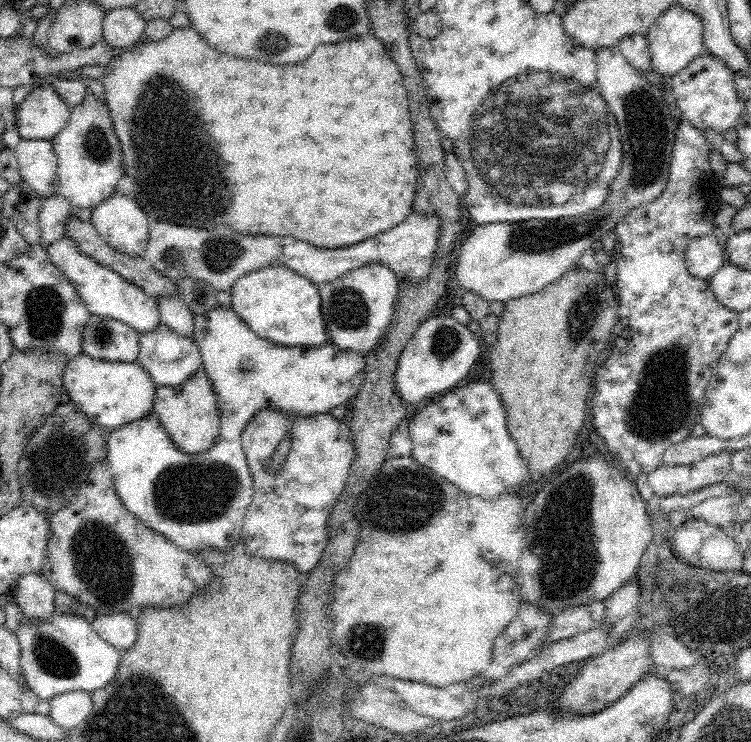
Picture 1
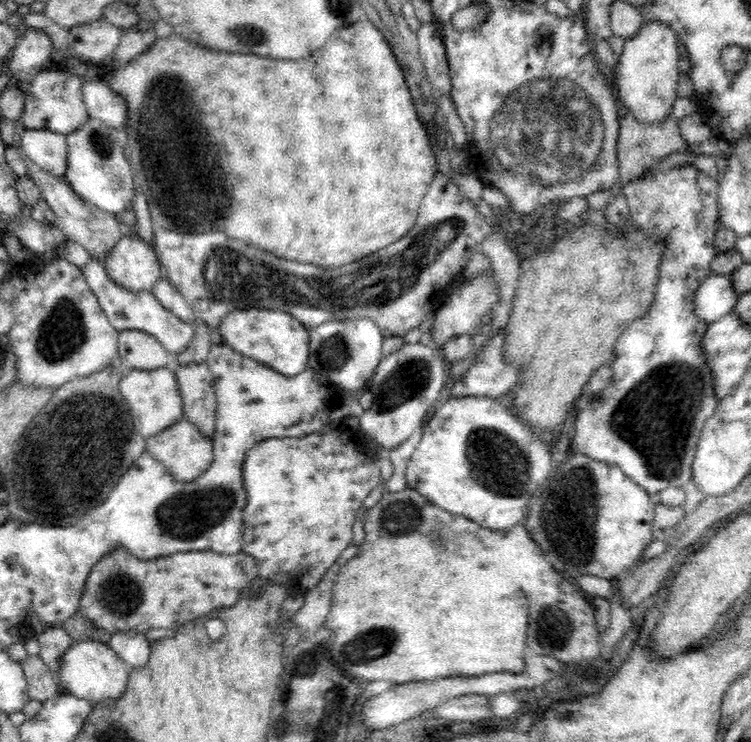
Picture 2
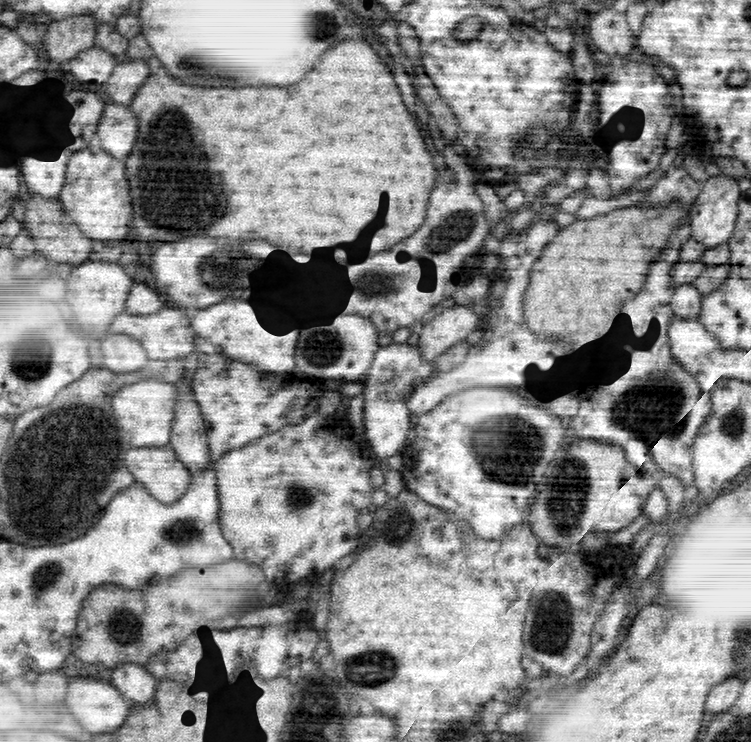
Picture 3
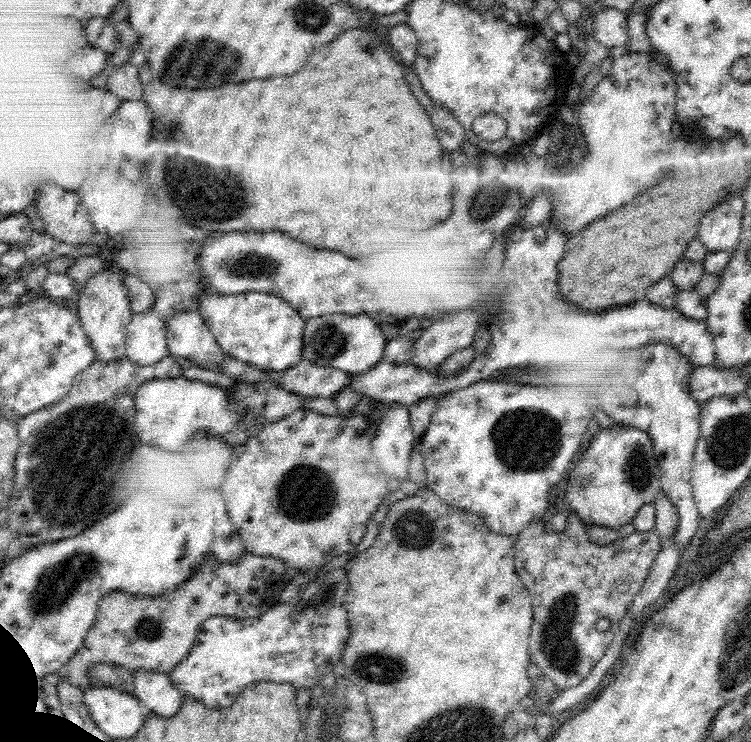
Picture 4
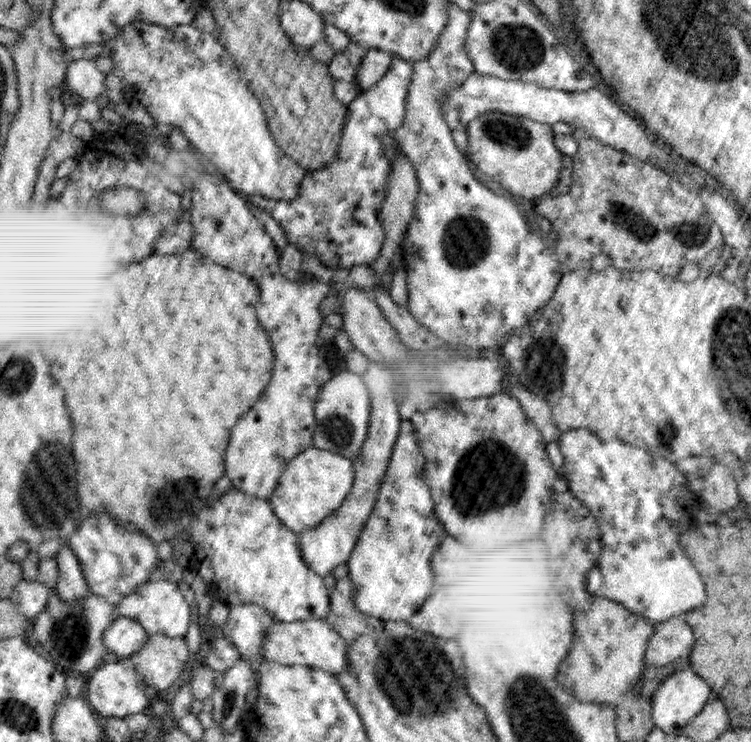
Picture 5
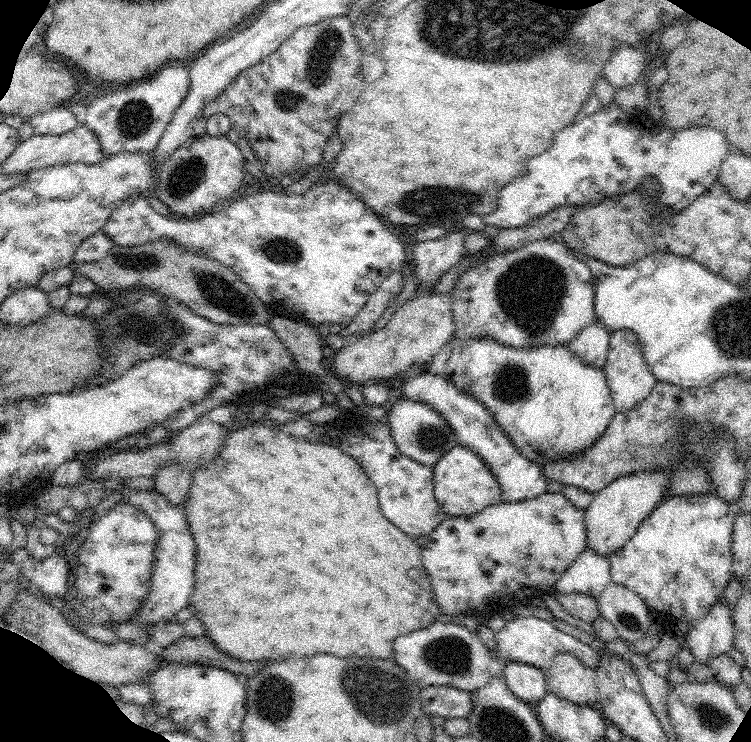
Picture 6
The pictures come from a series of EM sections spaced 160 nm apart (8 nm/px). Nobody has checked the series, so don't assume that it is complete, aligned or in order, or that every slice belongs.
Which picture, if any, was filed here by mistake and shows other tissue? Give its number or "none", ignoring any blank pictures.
none

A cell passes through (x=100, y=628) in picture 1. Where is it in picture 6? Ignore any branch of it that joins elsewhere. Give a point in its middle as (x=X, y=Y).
(x=739, y=173)

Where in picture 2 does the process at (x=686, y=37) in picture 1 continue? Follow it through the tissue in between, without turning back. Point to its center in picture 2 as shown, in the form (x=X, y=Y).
(x=646, y=77)

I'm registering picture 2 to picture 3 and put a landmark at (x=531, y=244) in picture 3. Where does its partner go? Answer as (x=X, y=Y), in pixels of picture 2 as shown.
(x=540, y=237)

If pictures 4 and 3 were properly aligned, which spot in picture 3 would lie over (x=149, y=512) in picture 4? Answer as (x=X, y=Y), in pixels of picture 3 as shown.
(x=136, y=521)

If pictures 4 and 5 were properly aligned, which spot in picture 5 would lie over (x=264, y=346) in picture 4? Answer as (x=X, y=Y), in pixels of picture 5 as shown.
(x=330, y=483)

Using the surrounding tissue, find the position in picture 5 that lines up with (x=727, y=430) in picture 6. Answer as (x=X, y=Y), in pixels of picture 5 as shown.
(x=434, y=737)

